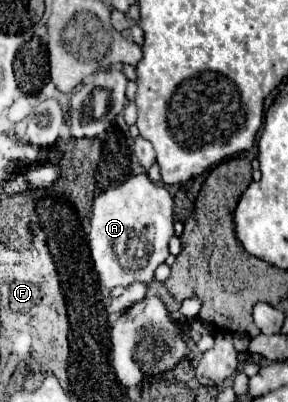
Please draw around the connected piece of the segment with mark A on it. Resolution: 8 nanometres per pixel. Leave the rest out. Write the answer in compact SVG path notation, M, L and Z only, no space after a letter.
M132 175L122 185L108 187L104 193L98 193L92 203L92 217L90 217L90 253L100 277L100 285L106 289L114 287L128 287L130 283L144 283L150 285L154 279L154 271L158 265L166 261L168 241L174 235L174 221L172 221L174 201L164 185L156 185L148 179L148 175Z

